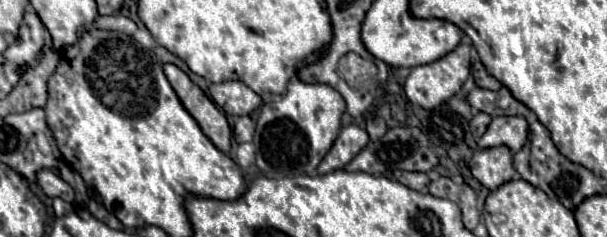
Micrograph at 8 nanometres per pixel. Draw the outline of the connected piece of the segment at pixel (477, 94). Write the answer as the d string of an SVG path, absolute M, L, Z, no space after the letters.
M475 87L475 89L469 91L467 101L469 101L469 105L473 109L489 113L491 117L497 117L497 115L521 115L521 117L525 117L529 121L535 117L533 111L527 109L521 101L517 101L507 87L501 87L499 91L489 91L489 89Z

